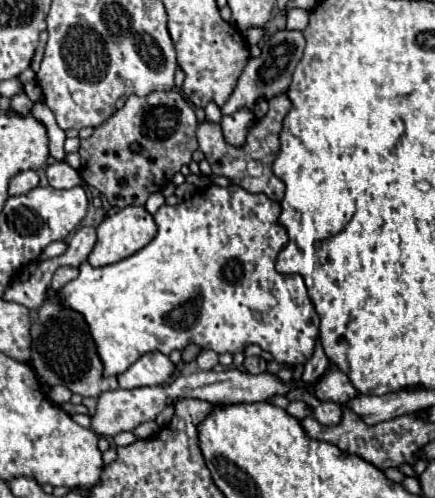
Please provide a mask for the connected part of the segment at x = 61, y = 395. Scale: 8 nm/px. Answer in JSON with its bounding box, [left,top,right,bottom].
[49,385,71,405]

